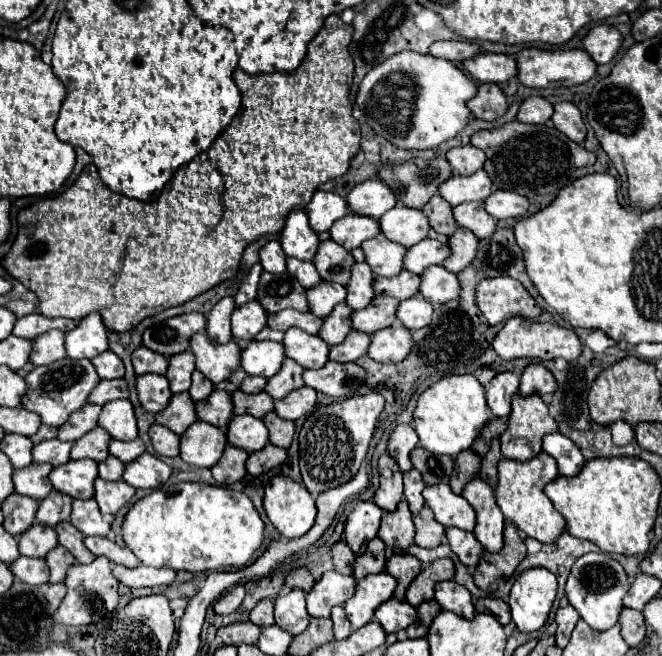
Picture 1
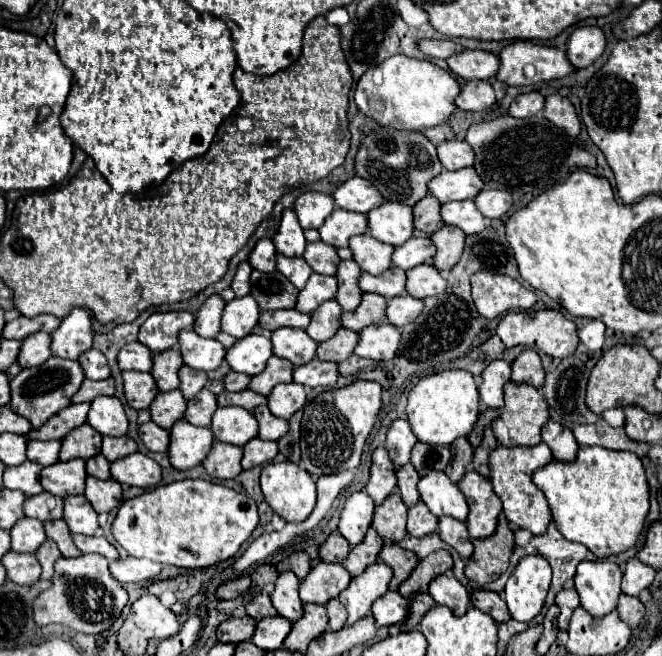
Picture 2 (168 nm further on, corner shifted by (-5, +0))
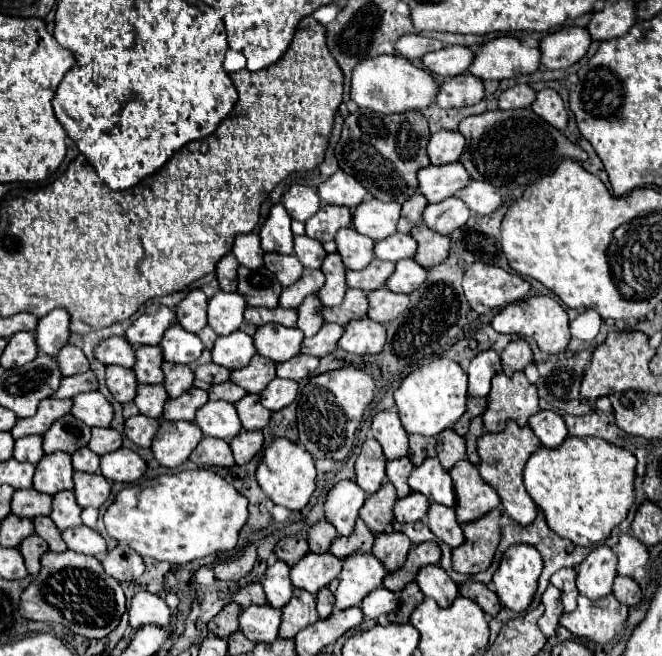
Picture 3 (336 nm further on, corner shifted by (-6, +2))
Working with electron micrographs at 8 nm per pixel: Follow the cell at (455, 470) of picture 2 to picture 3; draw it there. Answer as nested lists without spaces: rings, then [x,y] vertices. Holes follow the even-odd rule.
[[[442,430],[438,434],[438,448],[436,448],[438,460],[444,470],[450,470],[454,462],[466,458],[466,442],[462,436],[458,436],[454,430]]]

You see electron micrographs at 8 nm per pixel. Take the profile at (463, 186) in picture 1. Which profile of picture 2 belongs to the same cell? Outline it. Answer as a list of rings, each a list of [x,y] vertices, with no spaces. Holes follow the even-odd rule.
[[[465,168],[455,172],[445,170],[441,176],[437,176],[437,180],[431,180],[429,184],[429,192],[443,204],[453,200],[475,198],[483,188],[485,184],[475,168]]]

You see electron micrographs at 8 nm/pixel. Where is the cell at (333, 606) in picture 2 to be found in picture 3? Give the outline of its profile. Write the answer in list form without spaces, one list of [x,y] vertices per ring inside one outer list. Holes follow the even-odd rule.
[[[320,588],[318,594],[316,594],[316,610],[318,610],[318,616],[320,618],[326,618],[332,614],[332,608],[334,608],[334,596],[330,594],[328,588]]]

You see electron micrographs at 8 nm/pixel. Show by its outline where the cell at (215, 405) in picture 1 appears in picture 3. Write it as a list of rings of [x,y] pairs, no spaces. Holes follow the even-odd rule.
[[[192,388],[178,398],[170,398],[164,404],[162,418],[164,420],[194,420],[194,414],[196,414],[198,406],[204,406],[206,402],[208,402],[206,390]]]

